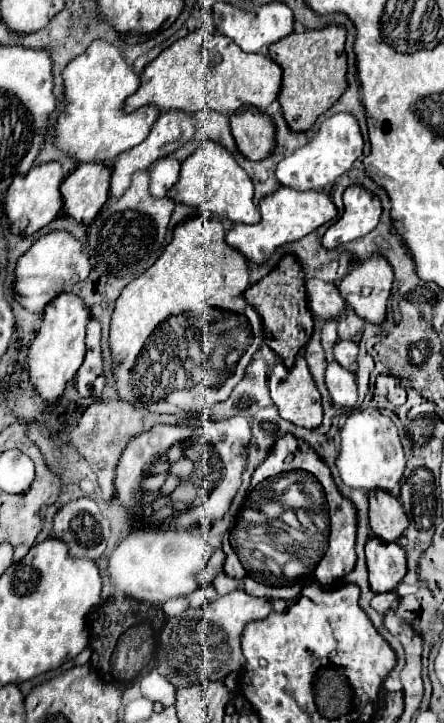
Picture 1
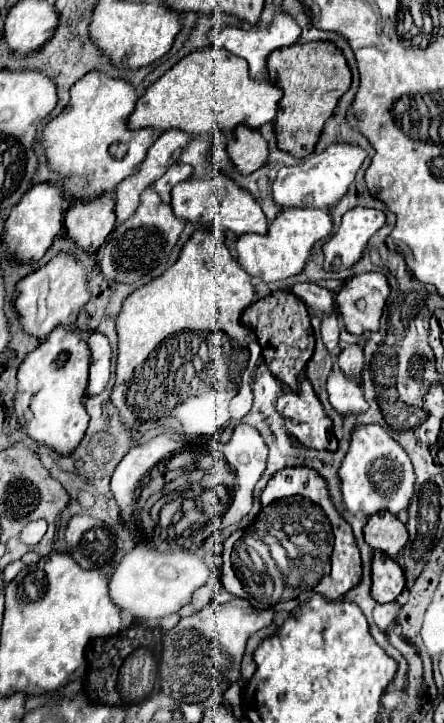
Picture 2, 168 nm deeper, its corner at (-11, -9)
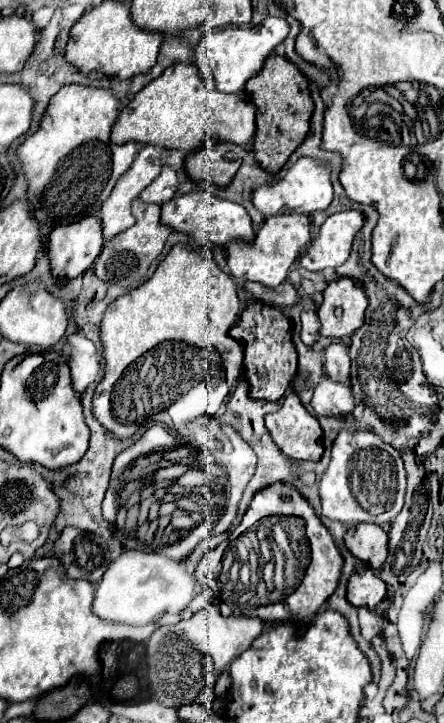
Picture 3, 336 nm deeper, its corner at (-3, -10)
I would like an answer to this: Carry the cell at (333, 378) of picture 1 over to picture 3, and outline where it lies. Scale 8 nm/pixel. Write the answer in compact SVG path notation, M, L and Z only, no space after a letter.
M324 377L316 387L312 397L312 409L316 417L342 417L354 409L352 389L348 385L332 383L332 379Z

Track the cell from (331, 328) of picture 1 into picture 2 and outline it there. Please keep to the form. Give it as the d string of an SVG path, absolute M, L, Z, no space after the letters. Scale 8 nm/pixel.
M324 314L322 316L322 324L320 324L320 332L322 332L322 342L324 346L334 352L338 348L338 336L340 336L340 324L336 314Z

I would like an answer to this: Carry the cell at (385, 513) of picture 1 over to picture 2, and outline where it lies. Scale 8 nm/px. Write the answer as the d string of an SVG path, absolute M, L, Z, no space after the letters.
M380 512L368 518L364 526L364 540L370 548L396 558L396 554L408 542L408 530L396 516Z

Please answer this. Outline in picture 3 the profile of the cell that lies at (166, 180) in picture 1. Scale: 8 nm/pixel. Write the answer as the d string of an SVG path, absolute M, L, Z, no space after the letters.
M164 165L162 173L142 191L140 199L144 203L162 205L164 201L168 201L176 195L176 189L178 189L178 175L170 165Z

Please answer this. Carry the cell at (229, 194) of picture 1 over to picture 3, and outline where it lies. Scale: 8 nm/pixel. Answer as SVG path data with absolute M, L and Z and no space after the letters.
M186 193L186 195L176 195L174 199L166 201L162 205L162 223L168 225L174 231L184 231L196 239L198 245L226 245L230 241L242 239L242 241L252 241L254 239L254 227L252 219L246 213L246 209L238 203L232 203L228 199L214 197L210 193Z

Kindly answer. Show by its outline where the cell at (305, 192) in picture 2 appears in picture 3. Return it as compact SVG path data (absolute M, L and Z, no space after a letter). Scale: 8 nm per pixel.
M300 157L286 173L284 179L274 181L272 185L260 185L254 191L254 207L264 215L280 215L280 213L304 213L310 215L314 211L326 209L332 203L332 181L330 181L330 163L320 163L312 157Z

